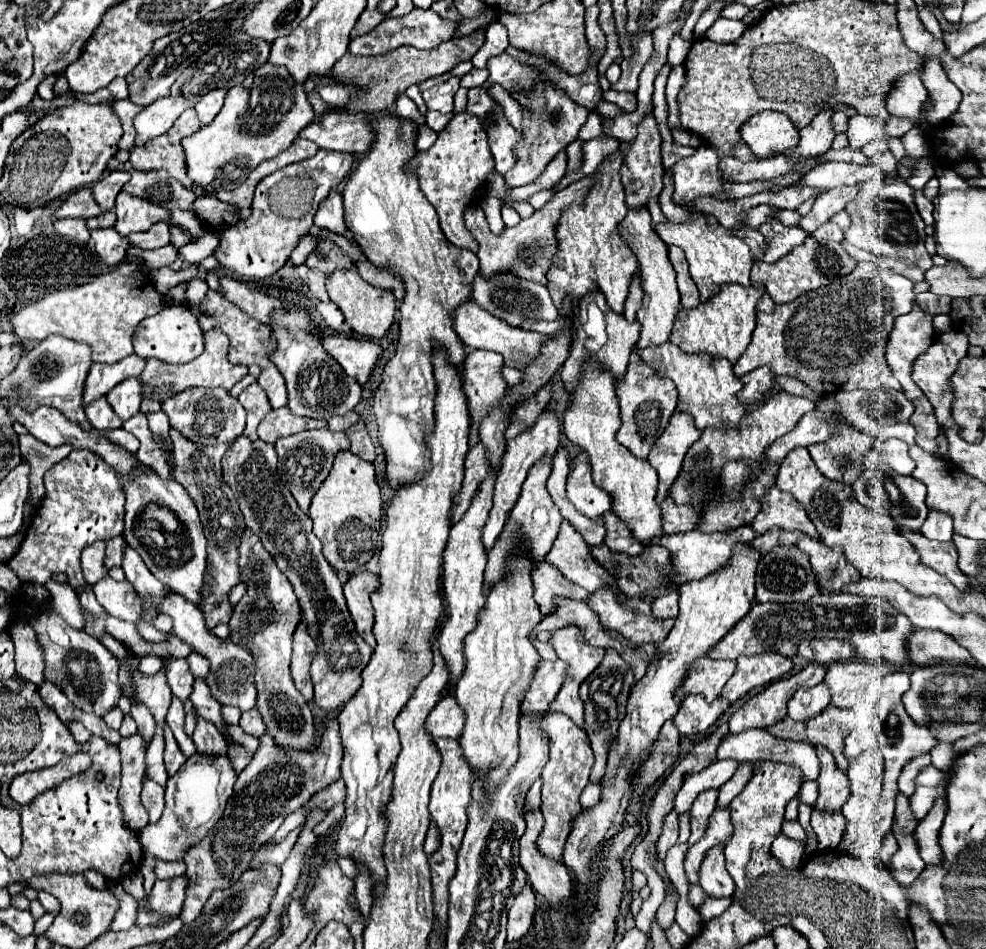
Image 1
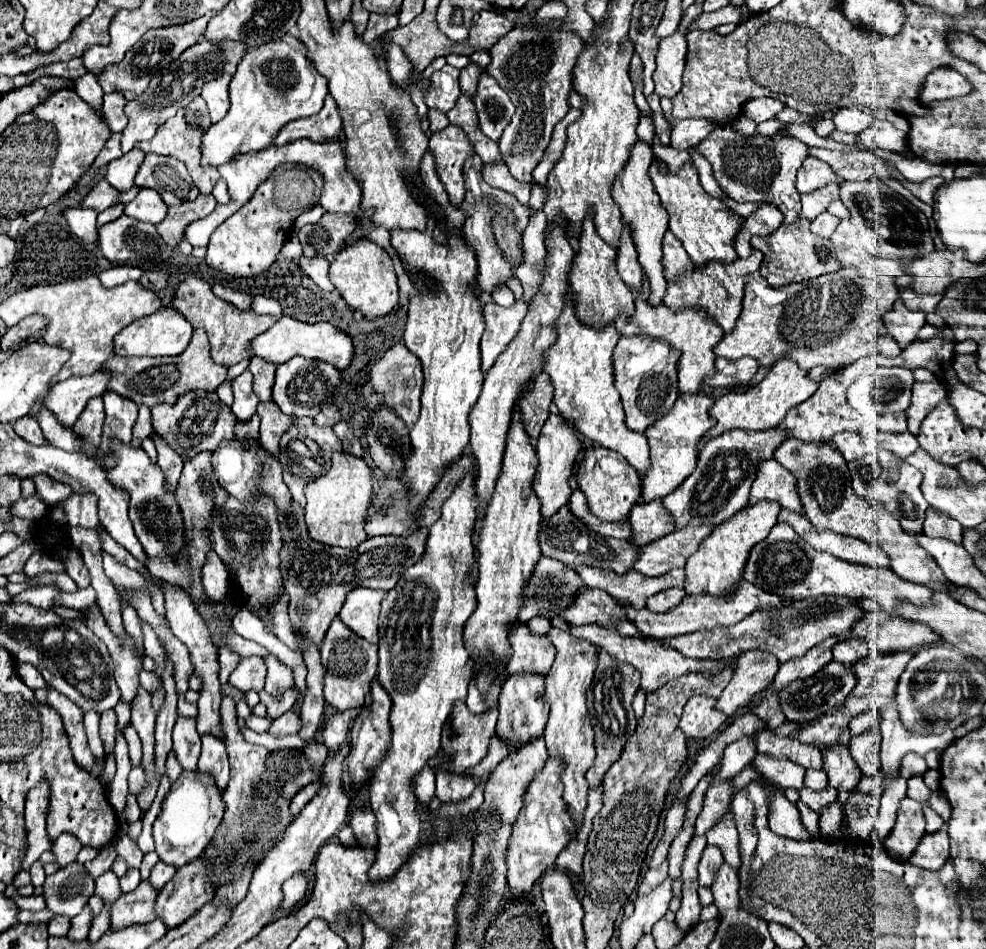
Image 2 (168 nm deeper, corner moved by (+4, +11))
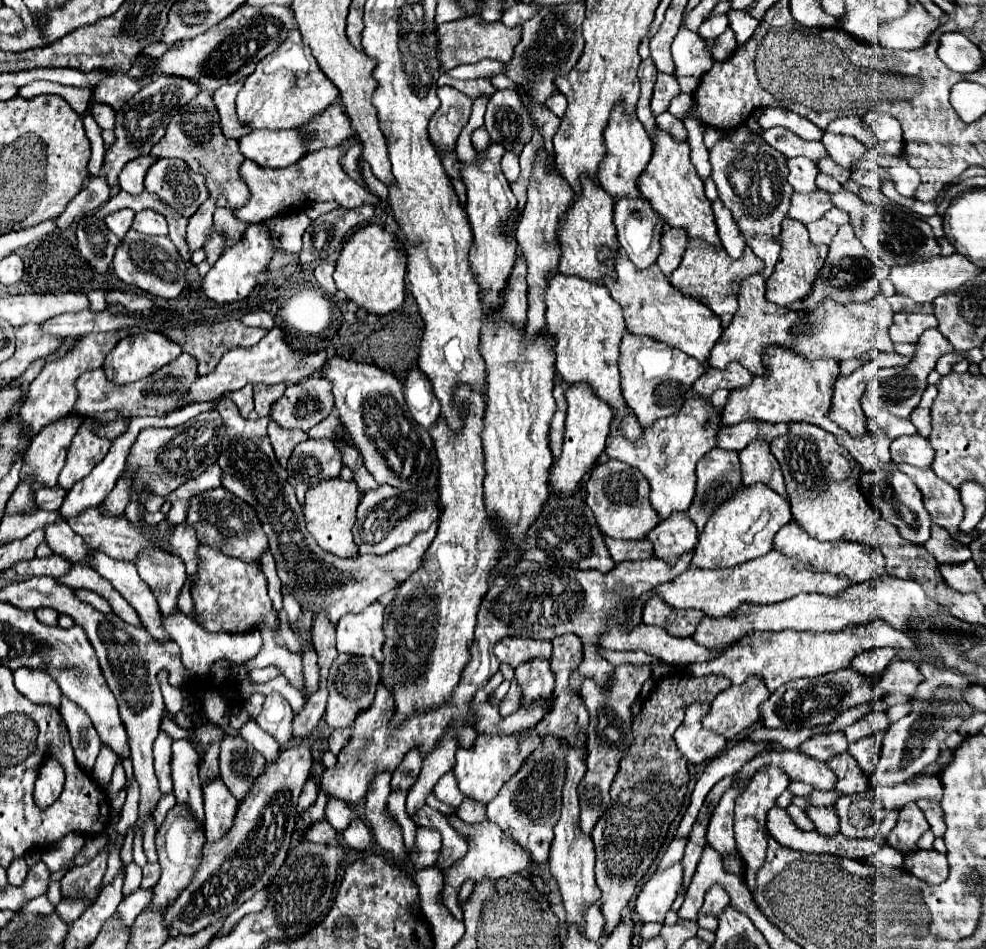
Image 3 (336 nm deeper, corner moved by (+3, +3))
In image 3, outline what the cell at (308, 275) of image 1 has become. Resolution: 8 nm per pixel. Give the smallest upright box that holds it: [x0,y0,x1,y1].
[315,261,337,295]

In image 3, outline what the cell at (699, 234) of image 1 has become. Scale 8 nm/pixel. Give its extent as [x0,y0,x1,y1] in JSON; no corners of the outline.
[637,127,721,247]

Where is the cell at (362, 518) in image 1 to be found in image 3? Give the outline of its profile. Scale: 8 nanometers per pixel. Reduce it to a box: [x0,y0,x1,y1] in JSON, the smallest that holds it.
[303,479,361,557]

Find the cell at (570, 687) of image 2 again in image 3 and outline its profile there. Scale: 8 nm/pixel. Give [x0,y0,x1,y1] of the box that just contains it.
[547,741,601,933]

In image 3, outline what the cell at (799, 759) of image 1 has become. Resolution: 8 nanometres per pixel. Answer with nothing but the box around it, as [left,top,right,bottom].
[757,749,837,791]

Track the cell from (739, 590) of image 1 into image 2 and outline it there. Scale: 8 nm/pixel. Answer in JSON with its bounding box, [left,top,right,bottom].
[684,501,780,595]

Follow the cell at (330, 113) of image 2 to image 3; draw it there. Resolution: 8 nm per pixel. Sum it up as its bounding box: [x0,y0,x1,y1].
[239,129,307,167]

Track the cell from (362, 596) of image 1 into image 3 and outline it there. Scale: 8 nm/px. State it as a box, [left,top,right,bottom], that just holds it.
[337,603,383,663]

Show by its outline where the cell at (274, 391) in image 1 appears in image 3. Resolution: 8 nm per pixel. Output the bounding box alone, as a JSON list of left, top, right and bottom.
[253,383,285,417]

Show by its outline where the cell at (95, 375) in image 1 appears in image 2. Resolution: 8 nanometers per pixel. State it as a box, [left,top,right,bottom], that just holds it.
[44,369,108,427]

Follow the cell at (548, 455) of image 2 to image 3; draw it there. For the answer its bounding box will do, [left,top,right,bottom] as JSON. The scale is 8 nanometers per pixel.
[549,383,613,495]

